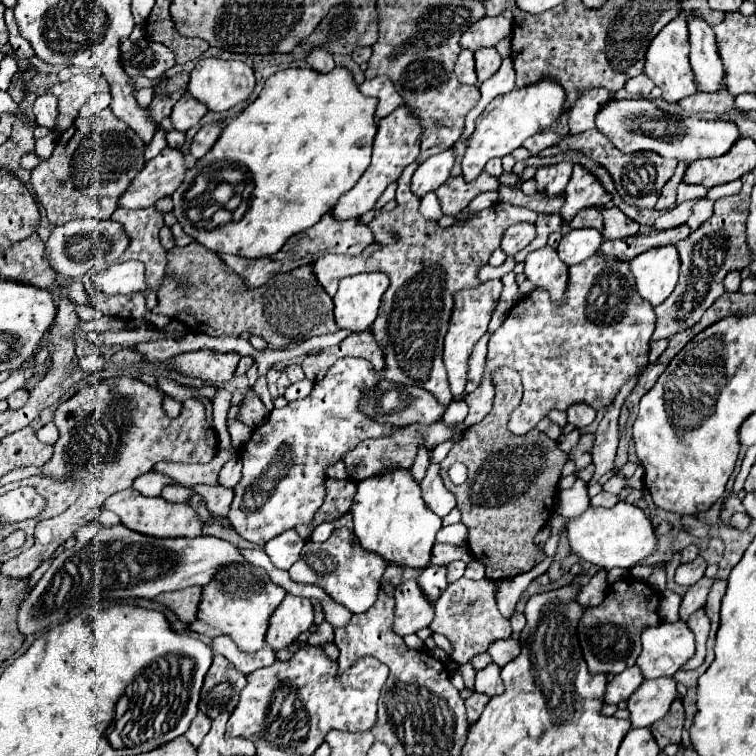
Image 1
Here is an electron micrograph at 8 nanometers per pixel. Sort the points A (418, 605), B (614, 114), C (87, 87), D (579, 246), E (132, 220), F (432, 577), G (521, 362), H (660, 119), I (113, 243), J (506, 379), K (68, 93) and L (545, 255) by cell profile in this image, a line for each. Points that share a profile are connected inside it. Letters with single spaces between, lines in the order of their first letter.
A
B H
C K
D
E
F
G
I
J
L

